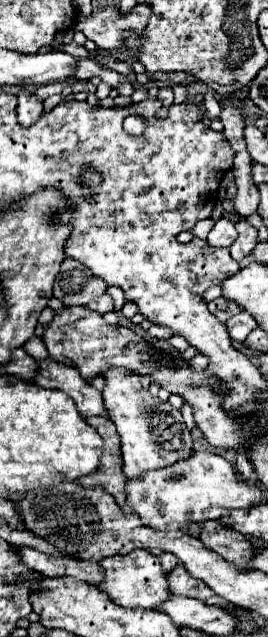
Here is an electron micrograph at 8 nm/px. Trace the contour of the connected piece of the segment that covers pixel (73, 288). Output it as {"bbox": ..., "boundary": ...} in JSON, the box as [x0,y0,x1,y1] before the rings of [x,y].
{"bbox":[54,258,108,306],"boundary":[[[68,258],[62,264],[60,274],[54,282],[54,298],[58,298],[66,306],[86,306],[92,298],[102,296],[108,284],[96,278],[90,268],[80,264],[78,260]]]}

